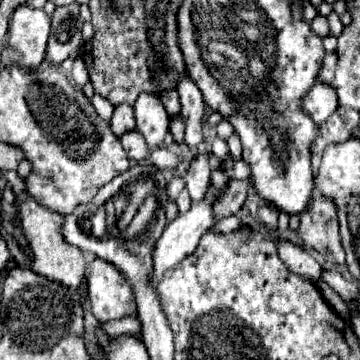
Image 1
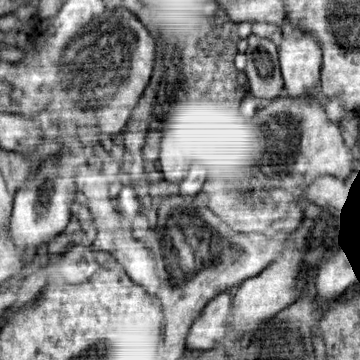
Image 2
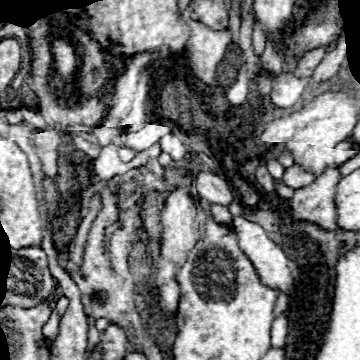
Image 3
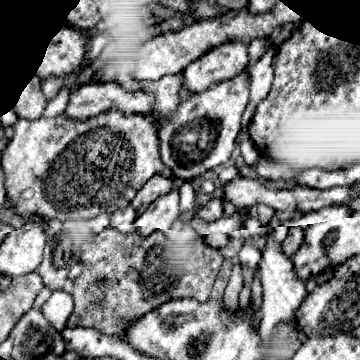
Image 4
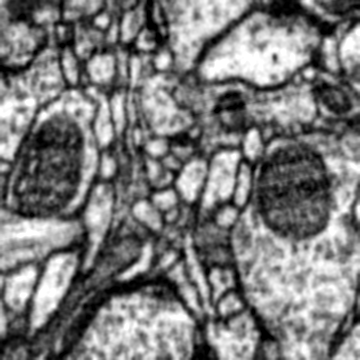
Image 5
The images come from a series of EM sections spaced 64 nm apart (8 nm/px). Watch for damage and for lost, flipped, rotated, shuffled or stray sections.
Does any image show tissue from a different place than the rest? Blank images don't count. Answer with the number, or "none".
3

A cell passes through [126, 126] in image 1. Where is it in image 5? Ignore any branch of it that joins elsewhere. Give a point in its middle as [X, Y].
[253, 146]

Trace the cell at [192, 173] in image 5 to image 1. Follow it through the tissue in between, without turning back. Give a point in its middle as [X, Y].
[197, 179]

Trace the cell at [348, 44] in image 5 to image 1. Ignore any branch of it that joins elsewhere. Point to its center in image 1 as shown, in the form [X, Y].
[29, 27]

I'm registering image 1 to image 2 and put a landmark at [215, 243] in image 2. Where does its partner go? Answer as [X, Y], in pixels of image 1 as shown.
[110, 211]

